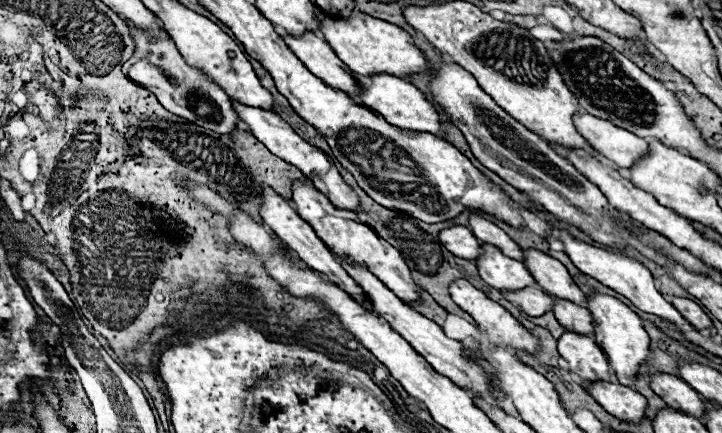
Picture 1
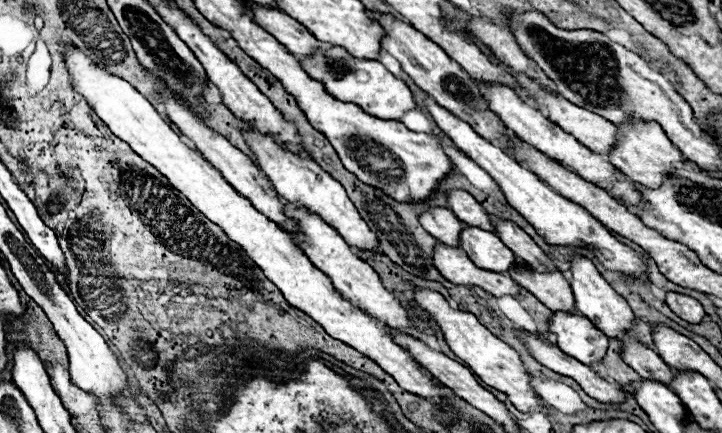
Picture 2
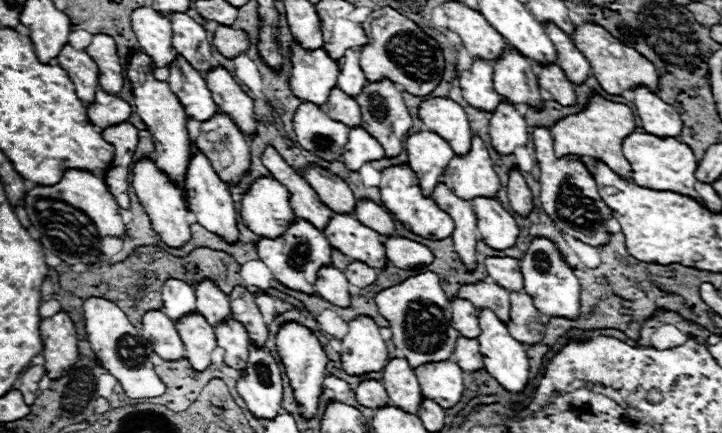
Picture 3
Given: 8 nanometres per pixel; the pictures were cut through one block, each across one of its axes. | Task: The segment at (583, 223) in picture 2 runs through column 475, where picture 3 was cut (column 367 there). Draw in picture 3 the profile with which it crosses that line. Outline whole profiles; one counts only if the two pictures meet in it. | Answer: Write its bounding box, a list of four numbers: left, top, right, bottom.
[342,126,384,170]

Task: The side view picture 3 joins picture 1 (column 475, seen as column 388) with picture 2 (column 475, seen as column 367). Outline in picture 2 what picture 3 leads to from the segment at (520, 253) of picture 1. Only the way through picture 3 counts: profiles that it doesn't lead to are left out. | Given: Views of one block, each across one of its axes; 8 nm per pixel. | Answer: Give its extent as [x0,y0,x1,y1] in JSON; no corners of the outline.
[446,190,494,232]

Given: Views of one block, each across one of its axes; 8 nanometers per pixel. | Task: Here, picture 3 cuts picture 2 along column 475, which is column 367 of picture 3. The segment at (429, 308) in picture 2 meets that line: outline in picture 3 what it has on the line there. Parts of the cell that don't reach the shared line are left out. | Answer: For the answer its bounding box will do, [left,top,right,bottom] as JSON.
[340,316,388,374]

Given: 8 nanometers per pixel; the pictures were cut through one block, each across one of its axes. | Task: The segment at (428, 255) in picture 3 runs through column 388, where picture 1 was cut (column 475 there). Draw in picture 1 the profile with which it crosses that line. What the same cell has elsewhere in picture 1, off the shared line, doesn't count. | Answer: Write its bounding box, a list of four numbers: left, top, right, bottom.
[440,226,482,260]

